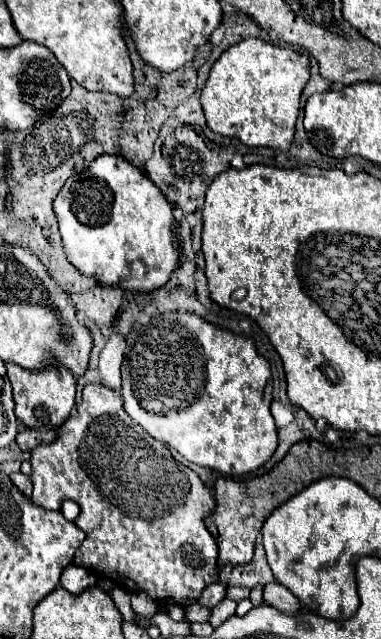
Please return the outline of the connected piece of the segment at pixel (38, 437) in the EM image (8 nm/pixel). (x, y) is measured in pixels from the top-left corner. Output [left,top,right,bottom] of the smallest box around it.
[16,428,58,450]

